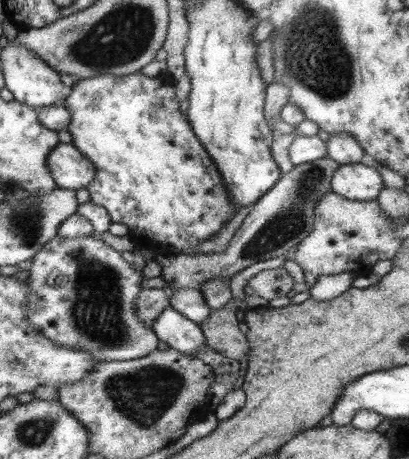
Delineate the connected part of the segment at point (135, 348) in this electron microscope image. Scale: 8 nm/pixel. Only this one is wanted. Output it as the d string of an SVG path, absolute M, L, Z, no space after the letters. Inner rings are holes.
M60 237L49 240L32 258L30 275L26 280L28 305L25 318L33 332L48 338L52 344L86 351L97 363L136 360L157 349L158 338L152 328L138 318L136 300L144 279L142 264L128 264L121 253L106 245L101 237Z

